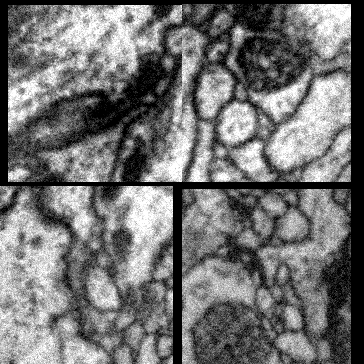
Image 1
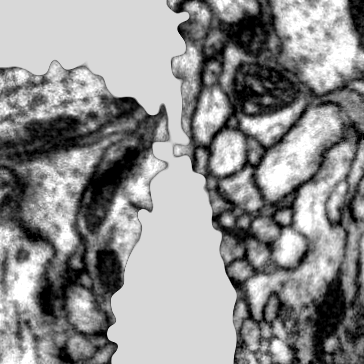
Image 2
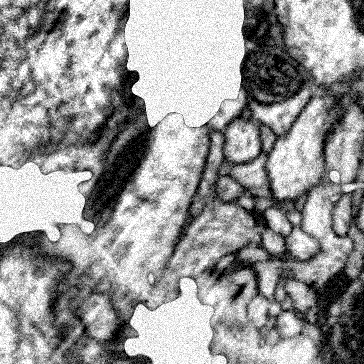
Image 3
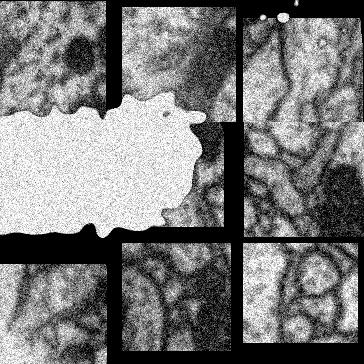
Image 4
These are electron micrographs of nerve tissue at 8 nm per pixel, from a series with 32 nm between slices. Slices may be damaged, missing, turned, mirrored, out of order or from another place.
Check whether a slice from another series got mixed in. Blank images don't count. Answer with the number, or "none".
none

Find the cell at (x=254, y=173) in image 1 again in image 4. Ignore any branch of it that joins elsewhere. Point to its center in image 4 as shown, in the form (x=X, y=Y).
(x=323, y=309)

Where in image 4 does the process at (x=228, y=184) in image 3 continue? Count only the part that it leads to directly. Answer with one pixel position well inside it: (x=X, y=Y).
(x=299, y=329)

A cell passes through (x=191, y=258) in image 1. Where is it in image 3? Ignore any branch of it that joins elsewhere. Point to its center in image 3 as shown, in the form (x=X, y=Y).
(x=222, y=227)

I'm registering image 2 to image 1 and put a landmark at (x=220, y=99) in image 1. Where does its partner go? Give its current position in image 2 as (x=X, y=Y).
(x=213, y=124)

